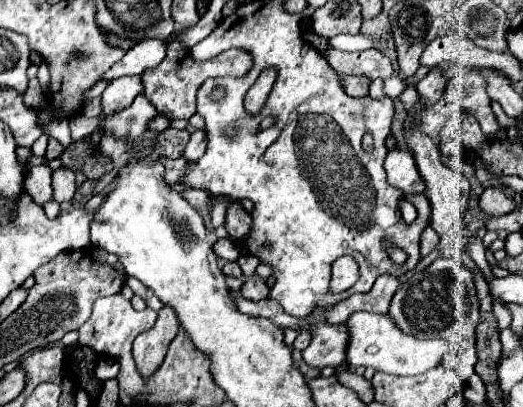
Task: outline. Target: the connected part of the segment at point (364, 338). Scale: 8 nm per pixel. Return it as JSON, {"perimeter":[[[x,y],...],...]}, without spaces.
{"perimeter":[[[356,312],[350,316],[346,326],[350,332],[350,346],[348,346],[346,362],[352,368],[370,366],[376,372],[386,372],[394,376],[416,376],[438,366],[442,356],[450,350],[450,342],[446,340],[418,340],[414,336],[404,334],[402,330],[398,330],[394,320],[384,314]]]}

